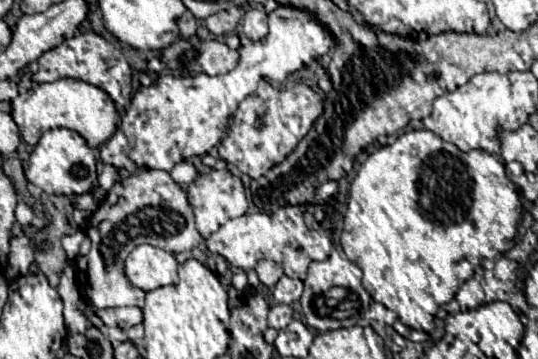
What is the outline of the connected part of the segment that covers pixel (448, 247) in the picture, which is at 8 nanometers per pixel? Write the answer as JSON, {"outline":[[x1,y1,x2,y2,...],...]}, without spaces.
{"outline":[[428,129,410,131,362,163,350,185,340,247,362,269,362,285,374,301,392,309,406,327,430,333,438,305,454,299,458,287,474,275,478,259,496,259,514,247,520,213,520,195,504,175,502,157,478,149,464,153]]}

